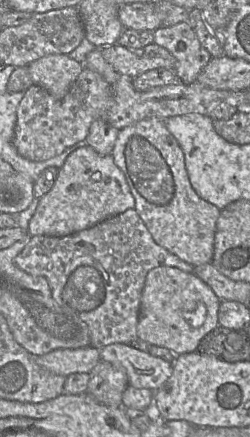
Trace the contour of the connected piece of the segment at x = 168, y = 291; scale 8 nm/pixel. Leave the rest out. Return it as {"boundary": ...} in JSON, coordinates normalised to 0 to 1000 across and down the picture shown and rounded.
{"boundary":[[[684,609],[604,616],[568,668],[552,773],[600,789],[672,796],[696,810],[788,803],[804,776],[864,751],[884,686],[776,622]]]}

